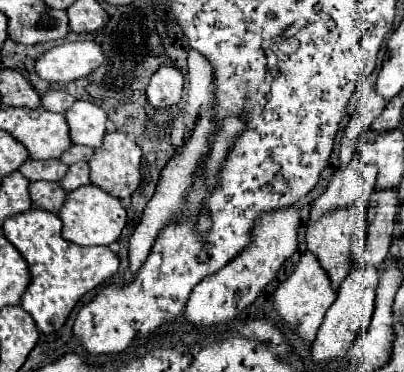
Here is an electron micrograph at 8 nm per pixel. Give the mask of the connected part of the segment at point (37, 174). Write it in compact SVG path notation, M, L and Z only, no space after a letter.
M27 159L19 171L29 181L61 181L67 173L67 165L63 165L59 159L47 159L47 161L33 161Z

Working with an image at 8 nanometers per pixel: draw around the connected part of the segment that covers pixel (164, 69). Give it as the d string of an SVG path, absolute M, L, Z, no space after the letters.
M161 65L147 85L147 101L151 107L169 107L177 105L183 97L183 75L173 65Z

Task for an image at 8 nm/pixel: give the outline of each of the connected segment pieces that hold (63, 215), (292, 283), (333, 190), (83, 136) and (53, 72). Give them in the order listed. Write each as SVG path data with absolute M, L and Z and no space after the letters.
M85 185L67 193L67 199L59 209L59 219L63 221L61 235L67 241L77 245L109 245L117 241L121 229L125 227L127 211L117 197L101 191L97 185Z
M305 251L301 255L301 261L295 267L295 271L275 291L275 309L277 309L277 313L307 343L315 341L315 335L317 335L317 329L319 329L319 325L321 325L321 321L325 317L325 311L329 309L329 305L333 301L335 301L335 289L331 287L329 275L327 275L327 271L321 267L321 263L317 261L317 257L311 251Z
M355 153L345 169L335 171L327 191L313 203L309 223L313 223L313 219L319 219L321 215L333 209L349 207L361 199L369 199L369 195L375 189L373 187L375 181L377 181L377 167L361 161L359 153Z
M77 101L73 103L73 107L69 107L69 111L65 111L65 119L73 143L87 145L93 149L101 147L107 123L107 115L103 109L89 101Z
M95 41L63 43L35 59L35 73L51 83L69 83L87 77L105 61L101 45Z

